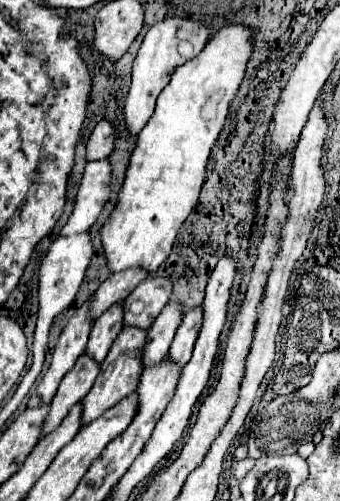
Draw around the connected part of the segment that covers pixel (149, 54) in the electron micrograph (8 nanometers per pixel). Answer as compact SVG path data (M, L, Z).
M165 18L147 30L143 44L137 52L137 58L133 62L131 88L125 100L125 108L123 108L125 124L133 138L141 132L141 128L151 118L155 100L161 94L161 90L169 84L171 74L185 62L193 60L205 48L207 38L209 38L209 30L201 22L193 22L189 18Z

